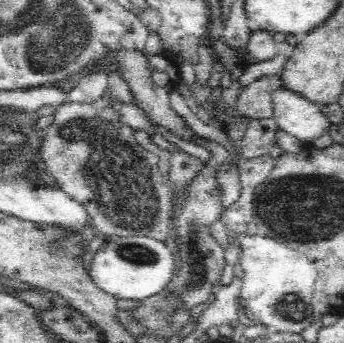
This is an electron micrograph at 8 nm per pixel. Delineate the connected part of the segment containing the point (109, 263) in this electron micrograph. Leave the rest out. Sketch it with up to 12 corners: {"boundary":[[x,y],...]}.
{"boundary":[[152,236],[109,238],[89,276],[116,299],[142,300],[173,279]]}

